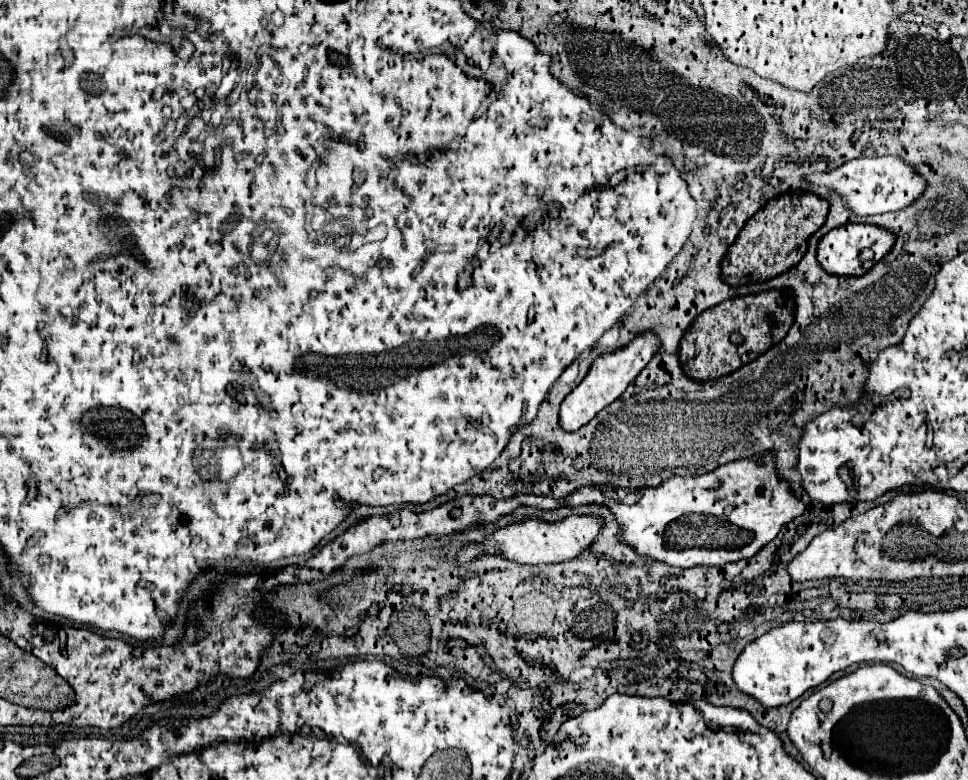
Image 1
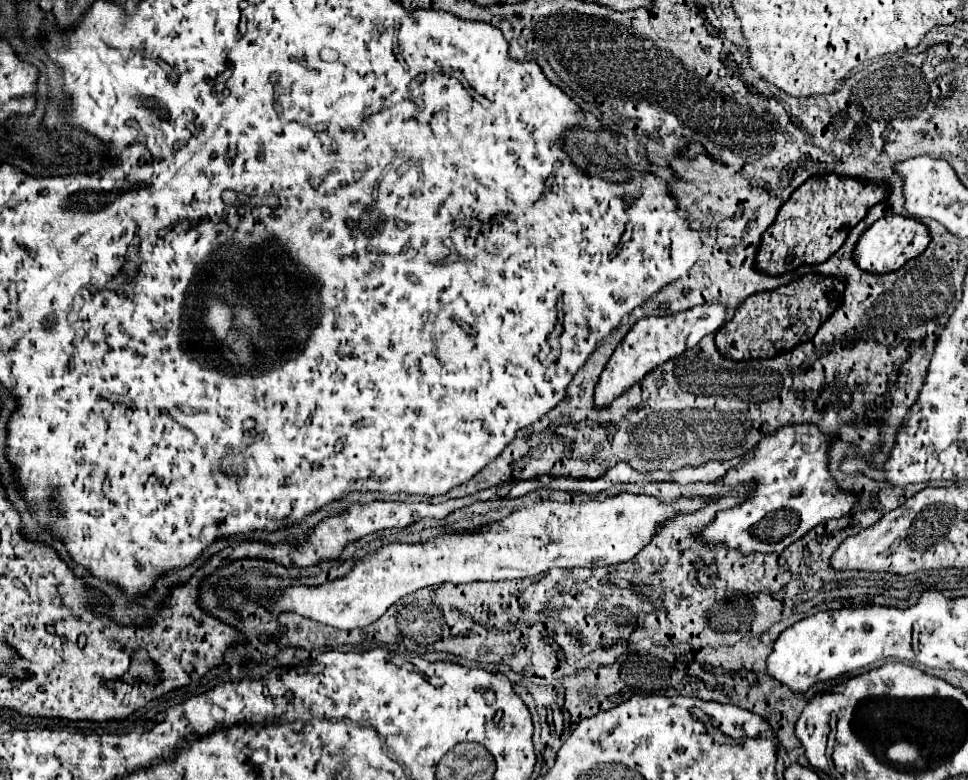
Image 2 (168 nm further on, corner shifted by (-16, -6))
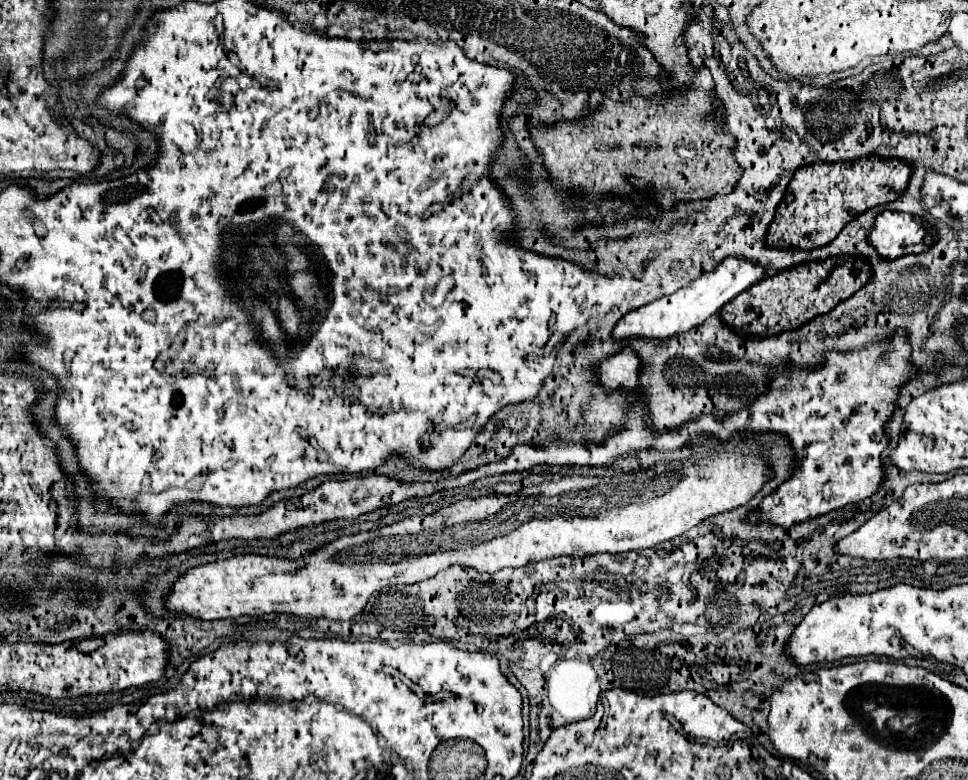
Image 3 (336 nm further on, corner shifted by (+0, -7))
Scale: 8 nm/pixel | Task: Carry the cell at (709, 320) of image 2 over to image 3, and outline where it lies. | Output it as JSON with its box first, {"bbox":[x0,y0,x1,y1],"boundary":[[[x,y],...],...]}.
{"bbox":[612,258,764,342],"boundary":[[[724,258],[714,272],[702,274],[698,280],[694,280],[688,288],[682,288],[670,296],[658,298],[642,308],[636,308],[628,312],[614,328],[612,340],[624,342],[630,338],[650,338],[650,340],[666,340],[672,336],[678,336],[680,332],[688,332],[696,326],[700,326],[704,320],[714,316],[724,304],[728,304],[732,298],[736,298],[740,292],[748,290],[752,284],[760,282],[764,278],[764,268],[758,264],[752,264],[742,258]]]}

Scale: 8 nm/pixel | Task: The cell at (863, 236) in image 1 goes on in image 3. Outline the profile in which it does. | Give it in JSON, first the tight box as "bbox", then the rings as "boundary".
{"bbox":[868,210,936,260],"boundary":[[[884,210],[876,216],[874,226],[868,234],[868,244],[884,260],[896,260],[904,254],[926,252],[934,242],[936,234],[928,228],[928,246],[924,244],[926,228],[920,218],[904,212]]]}

